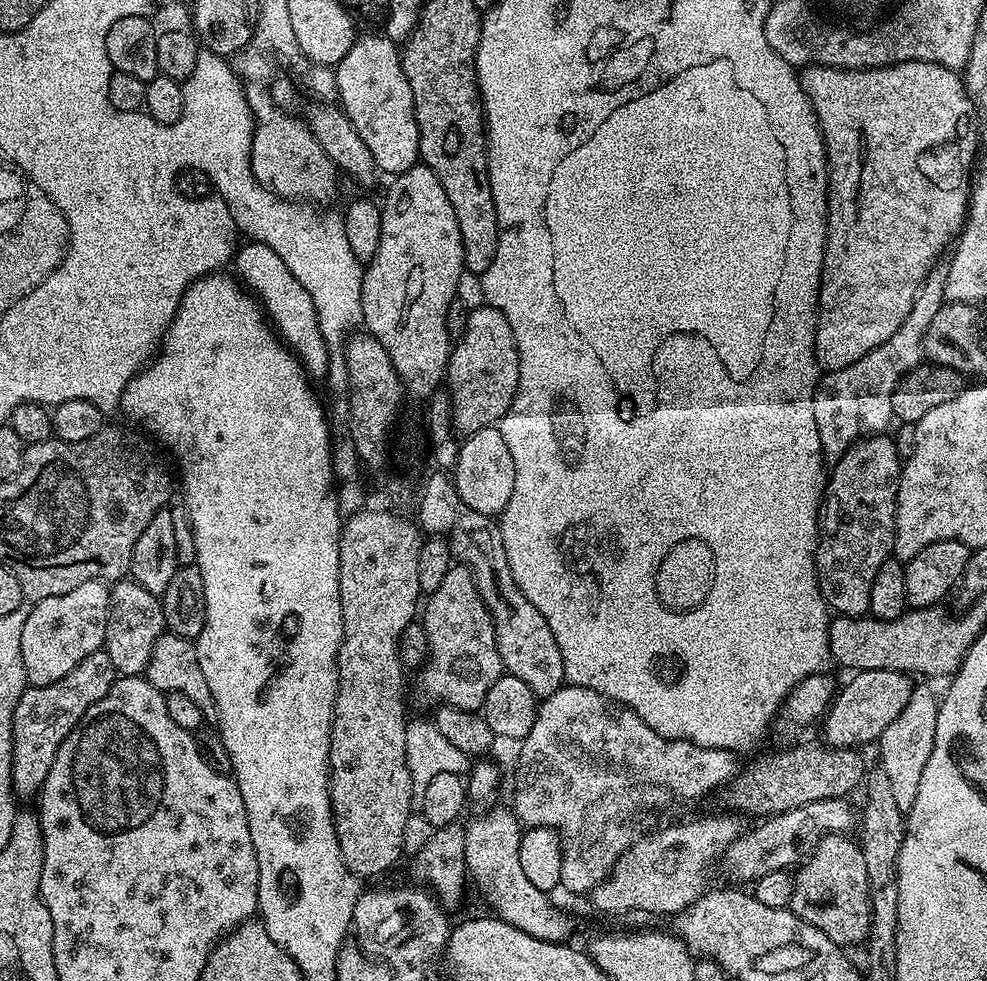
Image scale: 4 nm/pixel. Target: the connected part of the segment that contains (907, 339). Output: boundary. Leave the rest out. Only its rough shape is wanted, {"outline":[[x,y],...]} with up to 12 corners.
{"outline":[[933,267],[882,346],[821,375],[814,422],[825,461],[893,423],[892,395],[922,363],[946,303]]}

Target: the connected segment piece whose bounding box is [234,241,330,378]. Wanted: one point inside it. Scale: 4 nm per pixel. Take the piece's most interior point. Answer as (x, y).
(287, 305)

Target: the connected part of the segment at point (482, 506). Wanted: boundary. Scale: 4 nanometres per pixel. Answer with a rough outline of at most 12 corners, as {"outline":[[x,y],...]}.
{"outline":[[499,427],[460,444],[454,479],[470,510],[493,518],[514,494]]}

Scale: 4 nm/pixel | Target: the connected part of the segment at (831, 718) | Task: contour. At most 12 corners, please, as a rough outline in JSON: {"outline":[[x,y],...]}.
{"outline":[[857,671],[823,717],[833,748],[859,749],[905,715],[913,677]]}

